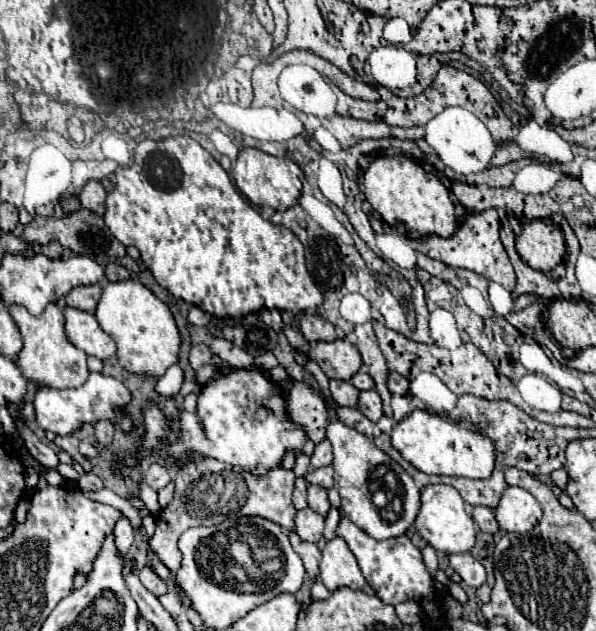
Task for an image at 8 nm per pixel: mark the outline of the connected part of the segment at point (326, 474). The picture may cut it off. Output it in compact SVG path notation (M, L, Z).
M328 465L328 467L320 467L320 469L316 469L316 471L314 471L312 475L308 475L306 479L308 479L308 483L316 483L316 485L320 485L320 487L330 489L330 487L334 485L332 475L334 475L334 469L332 469L332 465Z

